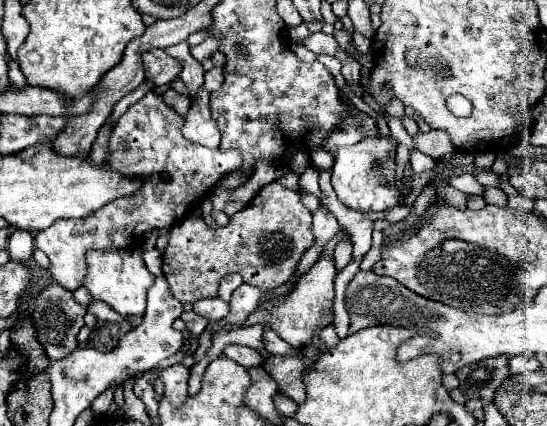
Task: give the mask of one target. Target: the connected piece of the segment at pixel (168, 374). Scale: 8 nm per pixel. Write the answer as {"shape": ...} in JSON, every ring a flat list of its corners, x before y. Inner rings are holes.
{"shape":[[181,363,167,367,159,373,159,379,165,383,165,397,173,405,183,405,187,399,187,379,189,379,189,369,183,367]]}

